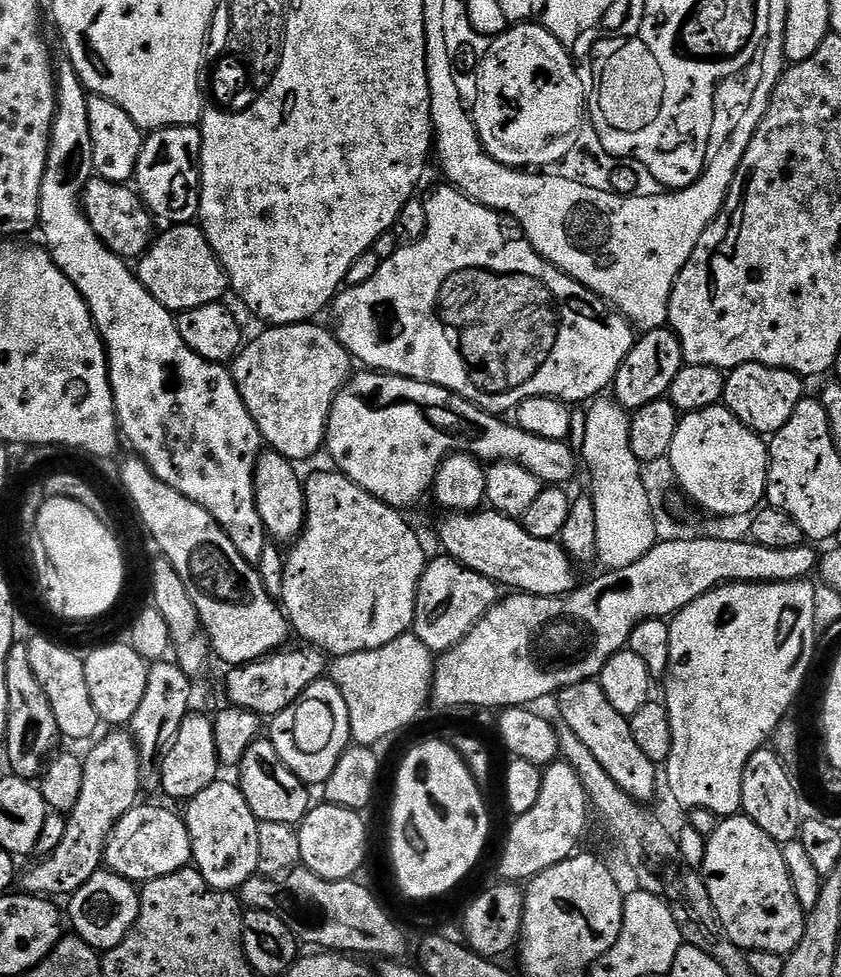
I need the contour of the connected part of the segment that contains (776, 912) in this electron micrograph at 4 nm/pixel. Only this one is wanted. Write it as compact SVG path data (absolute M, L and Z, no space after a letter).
M743 814L721 819L705 844L708 845L704 848L704 868L702 867L704 885L710 894L710 902L714 902L716 917L724 927L724 935L742 949L753 952L766 950L787 957L803 938L806 913L798 906L798 898L794 898L794 886L790 886L783 847L774 843L770 834L762 830L762 826Z

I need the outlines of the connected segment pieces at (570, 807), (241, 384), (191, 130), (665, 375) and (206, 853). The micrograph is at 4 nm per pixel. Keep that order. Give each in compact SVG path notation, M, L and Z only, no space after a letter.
M566 762L547 765L543 769L542 794L526 814L515 817L512 829L504 840L504 853L500 856L500 877L504 882L530 882L538 874L558 866L558 862L577 855L580 843L588 832L590 801L578 774Z
M320 322L265 327L261 336L254 337L249 344L247 341L241 347L230 364L238 394L242 394L242 402L246 402L246 410L250 410L250 418L254 418L258 426L261 441L271 451L293 462L308 460L322 452L328 439L330 410L338 394L354 375L353 358L340 345L335 331L328 329L327 332L322 325L316 323Z
M196 126L157 128L145 139L134 188L144 207L165 225L190 224L200 215L200 130Z
M666 326L647 329L619 367L612 383L613 399L628 412L636 411L651 401L663 399L684 364L681 343L674 331Z
M217 778L217 780L213 782L213 784L211 784L210 786L206 786L206 790L202 790L202 794L198 794L193 798L193 800L187 801L185 808L188 809L183 809L182 815L184 817L184 821L186 822L186 826L190 830L192 864L194 865L196 871L202 874L202 878L214 890L218 890L219 892L235 893L242 887L243 884L245 884L245 882L248 881L251 876L257 875L257 873L259 873L258 828L260 821L257 820L256 815L254 814L254 810L250 810L250 802L246 802L246 798L242 794L239 783L232 781L231 784L230 781L224 779L225 778Z

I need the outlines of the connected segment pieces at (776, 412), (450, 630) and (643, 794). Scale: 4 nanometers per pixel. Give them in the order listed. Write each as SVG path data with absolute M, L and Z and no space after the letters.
M744 364L727 373L724 381L723 407L729 408L750 430L759 432L768 438L786 422L790 422L790 414L794 414L794 406L805 399L805 381L792 372L781 368L771 368L765 364Z
M440 554L437 560L429 559L418 582L416 617L411 631L434 654L443 654L462 642L473 626L497 604L496 592L498 585L490 578L464 568L447 554Z
M583 680L581 684L563 688L558 694L558 700L559 719L570 726L578 738L582 738L584 745L594 753L594 758L602 762L606 774L610 774L610 778L614 778L614 782L618 782L618 786L622 786L622 790L633 799L648 802L646 800L656 792L657 765L652 764L650 758L642 754L642 750L638 750L634 734L630 734L629 717L618 714L618 710L610 706L610 698L606 698L600 683L596 680Z

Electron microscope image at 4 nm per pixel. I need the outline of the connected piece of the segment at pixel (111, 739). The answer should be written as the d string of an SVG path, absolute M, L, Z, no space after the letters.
M128 730L109 732L112 732L109 736L101 735L91 745L93 748L89 750L88 756L83 757L82 791L78 793L78 802L74 802L72 811L67 813L68 825L66 834L62 834L62 842L40 858L29 872L19 873L18 888L20 884L19 891L23 895L70 898L79 888L86 886L86 882L90 882L90 878L101 871L106 842L114 826L118 826L122 814L135 808L141 799L140 751L136 739Z

